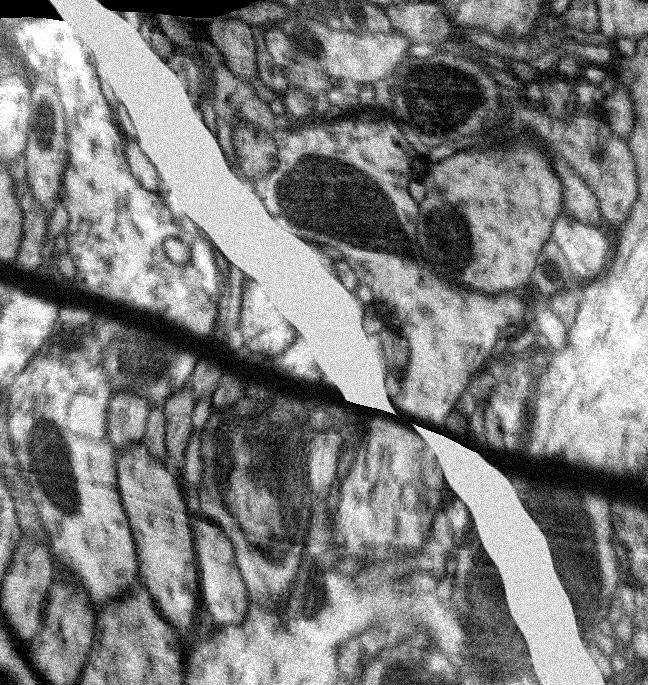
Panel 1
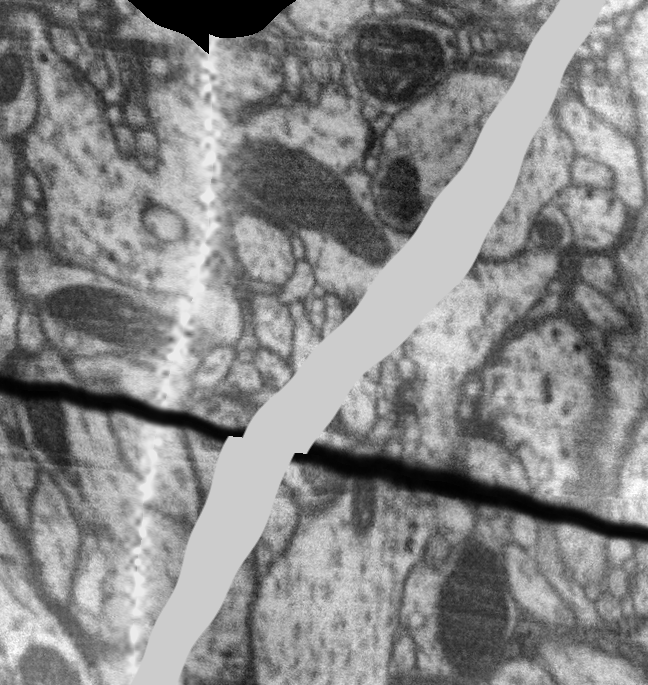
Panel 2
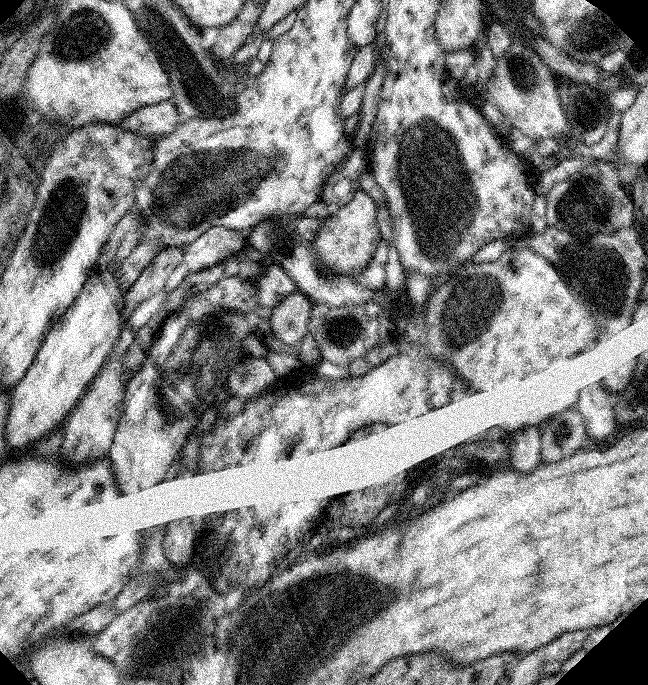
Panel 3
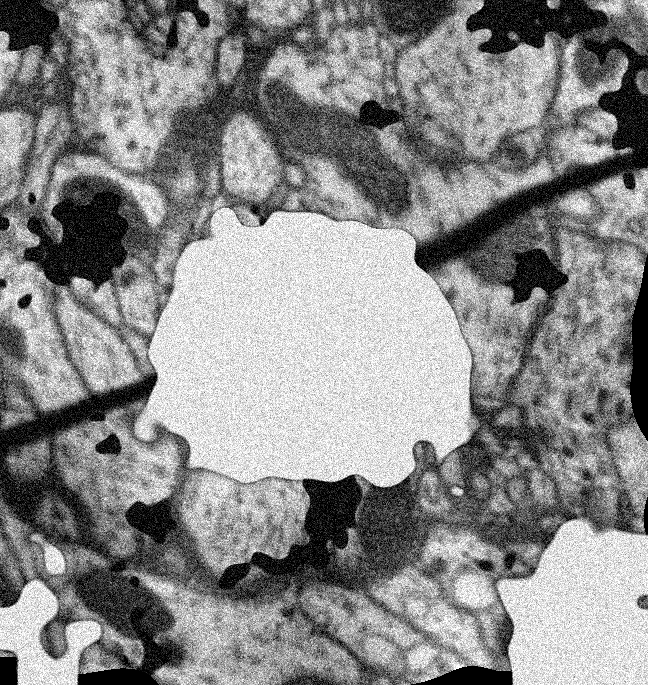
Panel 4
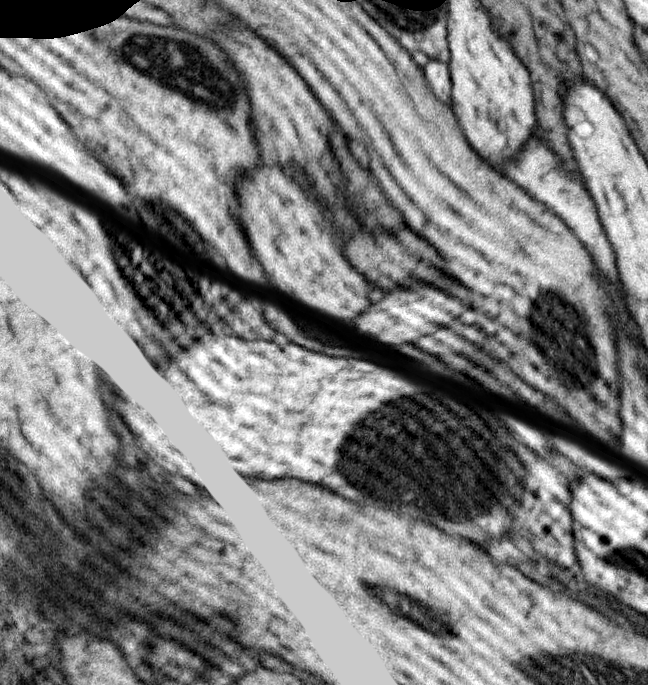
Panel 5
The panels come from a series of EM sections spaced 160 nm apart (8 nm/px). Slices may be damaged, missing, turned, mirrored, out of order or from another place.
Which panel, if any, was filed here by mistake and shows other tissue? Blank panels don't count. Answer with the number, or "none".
5

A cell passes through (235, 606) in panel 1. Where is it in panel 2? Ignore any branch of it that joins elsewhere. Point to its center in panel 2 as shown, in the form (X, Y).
(278, 515)

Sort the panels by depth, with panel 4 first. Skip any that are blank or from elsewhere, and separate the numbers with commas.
4, 2, 1, 3

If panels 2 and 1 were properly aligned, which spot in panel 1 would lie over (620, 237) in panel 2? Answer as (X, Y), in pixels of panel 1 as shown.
(614, 284)

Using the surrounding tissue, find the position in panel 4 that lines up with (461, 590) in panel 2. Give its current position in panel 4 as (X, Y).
(373, 513)

